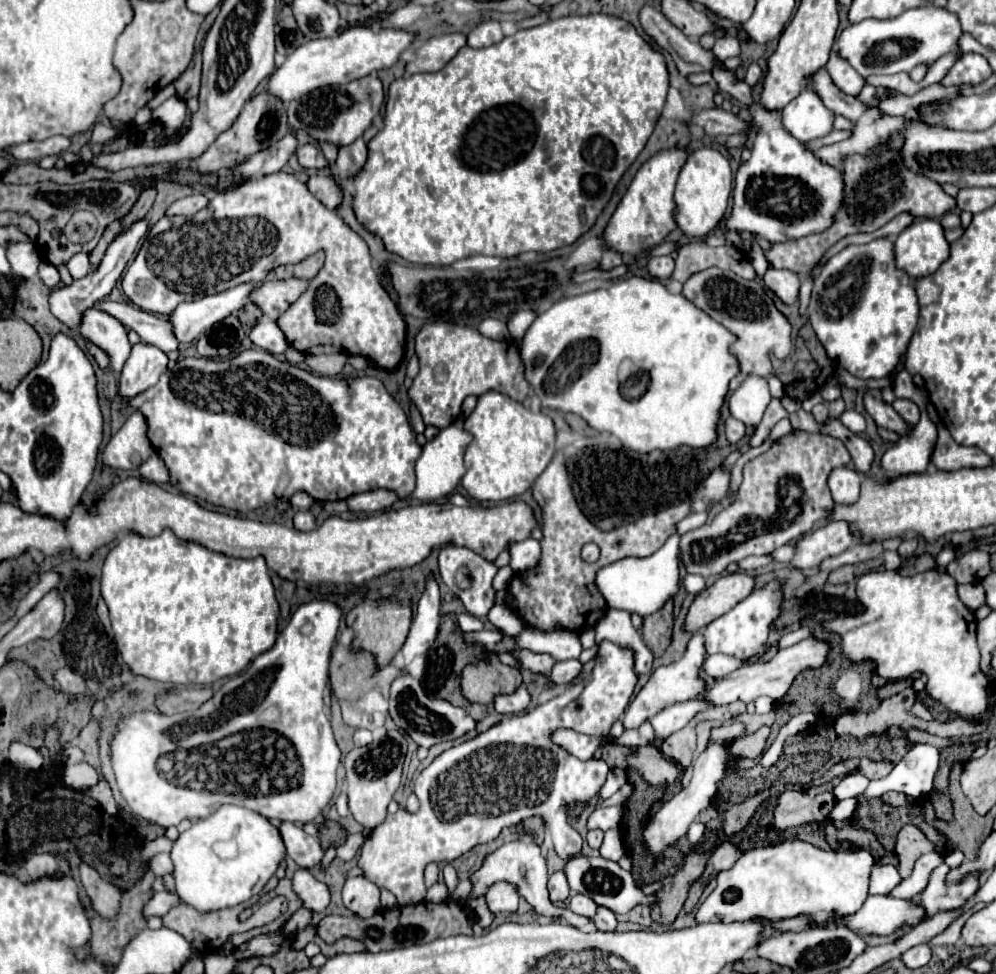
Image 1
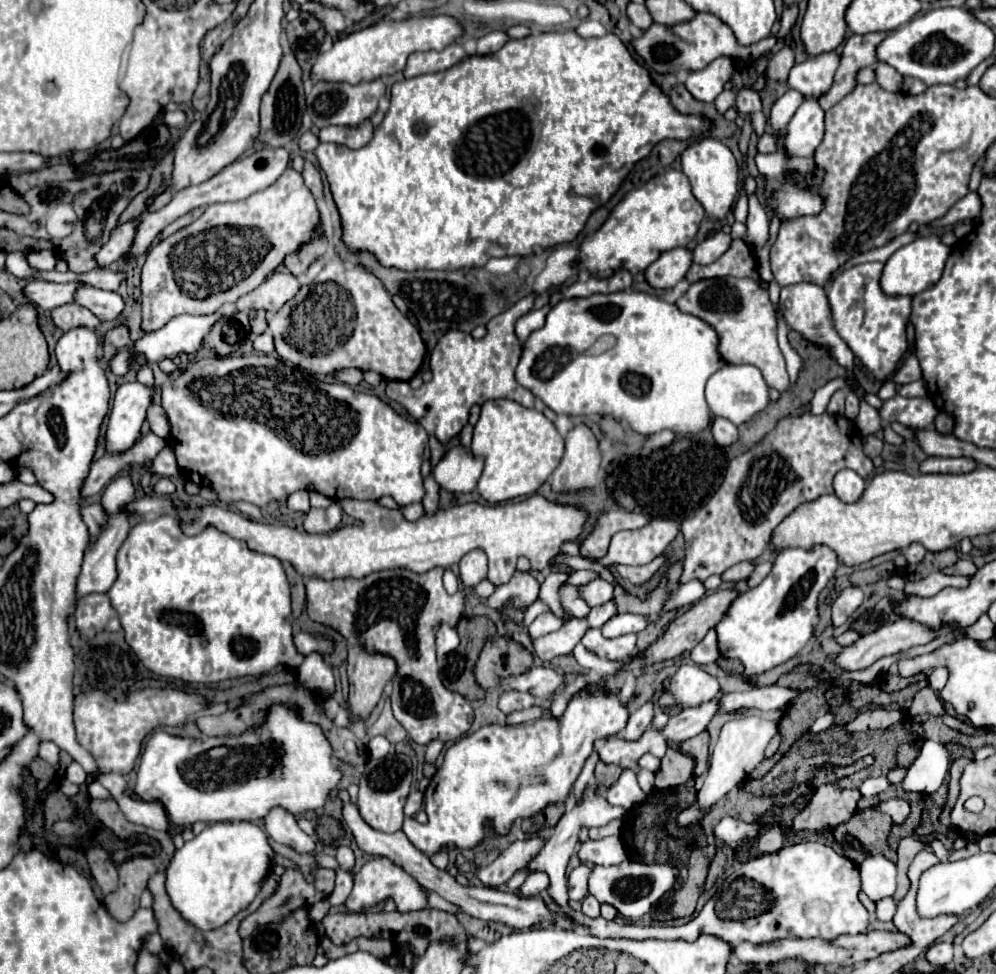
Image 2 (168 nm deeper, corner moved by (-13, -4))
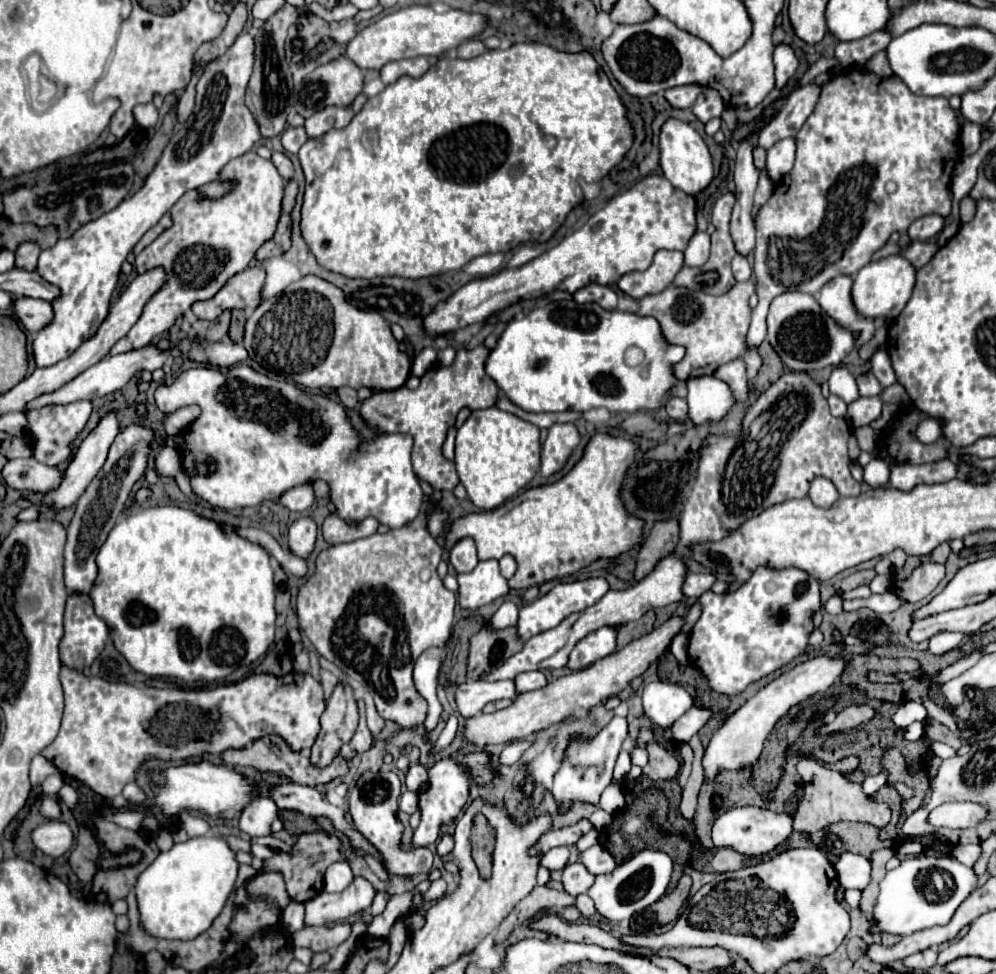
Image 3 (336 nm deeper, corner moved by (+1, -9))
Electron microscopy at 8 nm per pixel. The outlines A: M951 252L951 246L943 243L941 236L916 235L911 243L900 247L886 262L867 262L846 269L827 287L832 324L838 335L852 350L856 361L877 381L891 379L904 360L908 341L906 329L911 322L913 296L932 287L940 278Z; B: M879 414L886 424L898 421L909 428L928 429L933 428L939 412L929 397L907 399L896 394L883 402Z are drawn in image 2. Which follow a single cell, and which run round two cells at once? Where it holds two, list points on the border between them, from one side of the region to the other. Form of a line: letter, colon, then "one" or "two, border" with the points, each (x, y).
A: two, border (885, 262), (879, 279), (881, 287), (888, 294), (912, 296)
B: one

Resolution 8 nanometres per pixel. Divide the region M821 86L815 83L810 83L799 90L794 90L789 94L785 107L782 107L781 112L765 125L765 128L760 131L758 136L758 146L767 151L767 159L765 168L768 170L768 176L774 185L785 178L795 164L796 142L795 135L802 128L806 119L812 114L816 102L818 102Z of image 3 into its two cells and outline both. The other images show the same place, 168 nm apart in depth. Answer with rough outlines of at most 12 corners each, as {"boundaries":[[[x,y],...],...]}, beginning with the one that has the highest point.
{"boundaries":[[[821,86],[789,94],[765,125],[758,146],[769,150],[795,137],[818,102]],[[795,137],[767,150],[765,168],[774,185],[795,164]]]}

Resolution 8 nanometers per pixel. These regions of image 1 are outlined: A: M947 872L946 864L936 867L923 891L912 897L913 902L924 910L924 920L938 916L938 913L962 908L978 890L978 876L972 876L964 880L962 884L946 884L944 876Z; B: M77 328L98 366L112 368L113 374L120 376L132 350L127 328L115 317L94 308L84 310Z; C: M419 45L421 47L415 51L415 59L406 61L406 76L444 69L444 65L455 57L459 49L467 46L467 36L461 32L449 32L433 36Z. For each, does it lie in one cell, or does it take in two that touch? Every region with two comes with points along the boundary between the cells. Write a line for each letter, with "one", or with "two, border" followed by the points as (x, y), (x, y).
A: one
B: two, border (86, 342), (91, 342), (107, 356), (110, 367)
C: one

